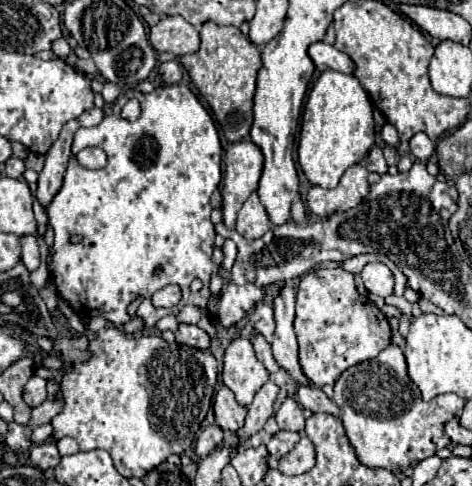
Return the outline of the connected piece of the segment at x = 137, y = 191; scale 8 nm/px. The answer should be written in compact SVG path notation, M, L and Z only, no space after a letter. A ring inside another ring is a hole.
M183 84L159 86L151 94L139 90L127 90L117 98L113 114L105 116L99 126L79 128L73 140L73 154L67 164L67 174L61 190L47 208L49 224L55 232L53 260L49 264L53 272L53 282L61 296L71 304L79 316L101 316L115 326L129 322L127 306L141 298L137 316L145 320L147 328L153 328L155 322L167 314L177 314L183 306L193 304L199 308L207 306L209 300L209 278L219 270L211 260L215 226L211 222L211 194L221 182L221 142L217 128L203 108L199 98ZM129 98L137 98L141 104L141 116L135 122L123 120L121 108ZM83 148L101 148L107 154L107 166L99 170L87 170L77 162L77 152ZM79 234L83 240L71 244L69 236ZM155 268L161 268L161 274L155 274ZM193 278L203 282L203 288L193 294L189 284ZM177 284L181 288L181 302L169 310L157 310L151 306L151 296L163 286Z

